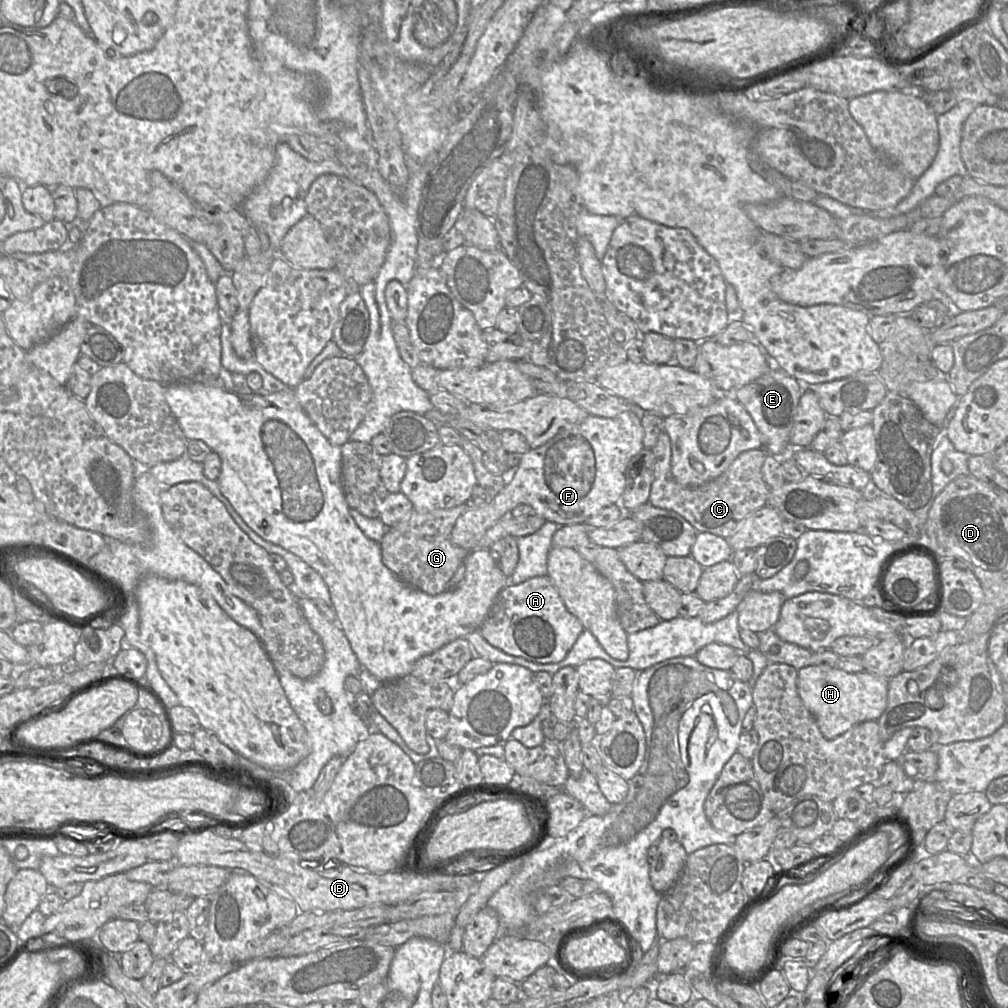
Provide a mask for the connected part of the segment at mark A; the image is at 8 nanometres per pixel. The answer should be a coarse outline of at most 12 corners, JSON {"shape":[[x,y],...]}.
{"shape":[[548,575],[504,587],[479,628],[493,647],[564,660],[583,630]]}

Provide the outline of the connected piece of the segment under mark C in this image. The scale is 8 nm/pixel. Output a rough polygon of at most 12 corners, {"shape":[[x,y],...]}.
{"shape":[[671,443],[651,450],[649,503],[728,539],[771,489],[763,448],[695,487],[673,477]]}

